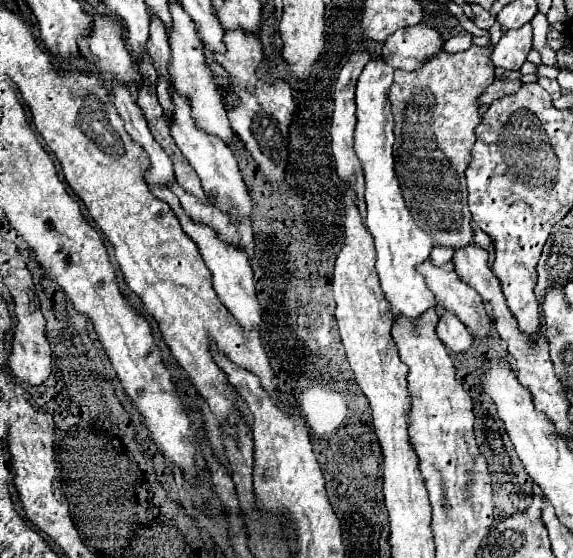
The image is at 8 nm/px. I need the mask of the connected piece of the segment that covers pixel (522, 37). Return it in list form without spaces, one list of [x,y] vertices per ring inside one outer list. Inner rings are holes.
[[[526,24],[518,30],[508,30],[492,50],[490,58],[496,68],[520,70],[520,66],[526,62],[530,48],[532,48],[532,26]]]

